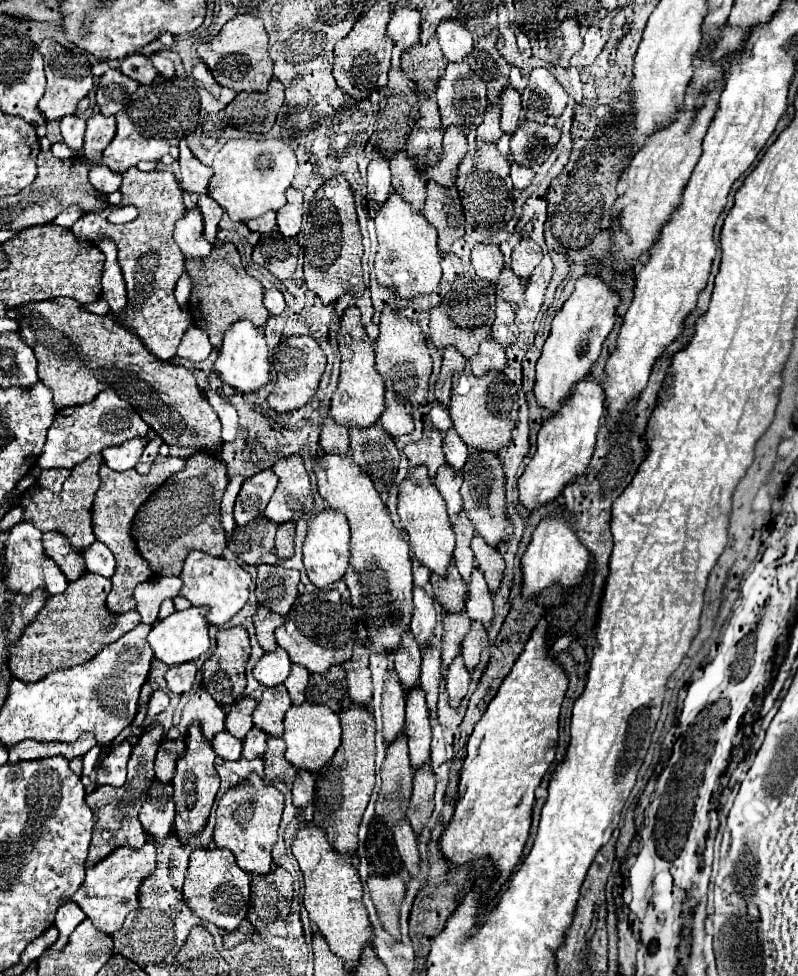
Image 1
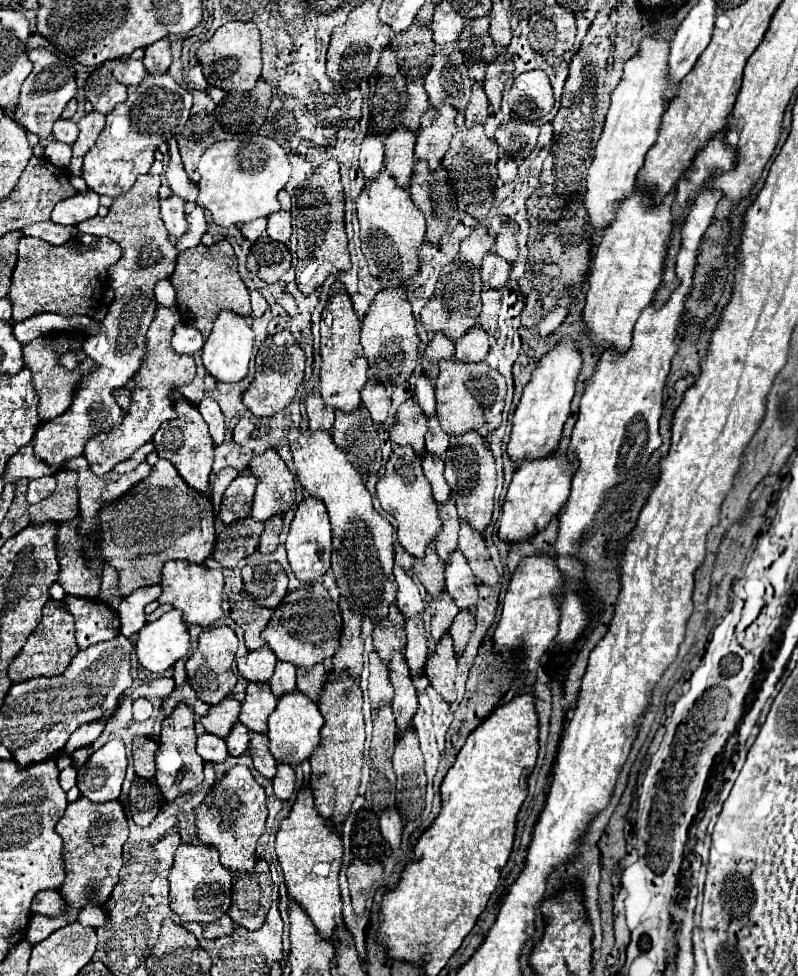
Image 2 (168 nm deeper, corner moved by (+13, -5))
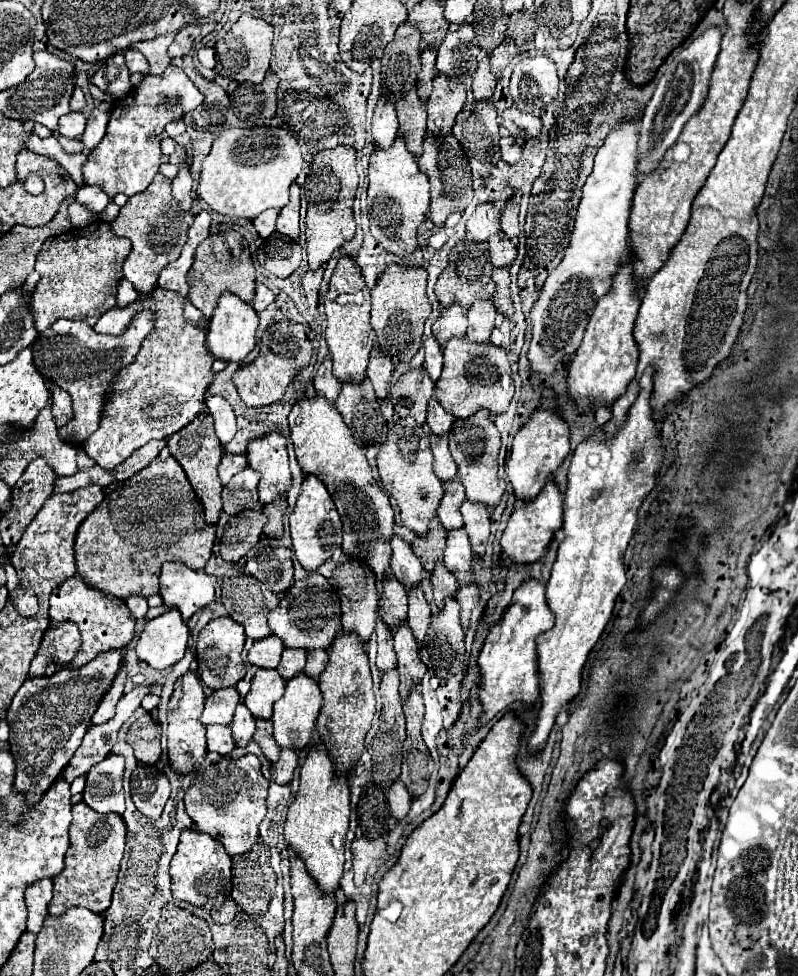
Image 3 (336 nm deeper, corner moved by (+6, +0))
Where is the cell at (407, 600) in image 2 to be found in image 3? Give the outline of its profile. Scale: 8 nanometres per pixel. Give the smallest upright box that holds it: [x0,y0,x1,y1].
[390,534,422,588]

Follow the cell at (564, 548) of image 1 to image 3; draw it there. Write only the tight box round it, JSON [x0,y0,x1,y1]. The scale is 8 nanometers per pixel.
[478,580,554,726]

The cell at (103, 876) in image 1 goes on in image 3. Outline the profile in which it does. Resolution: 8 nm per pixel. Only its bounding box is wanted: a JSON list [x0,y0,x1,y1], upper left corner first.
[26,878,52,934]

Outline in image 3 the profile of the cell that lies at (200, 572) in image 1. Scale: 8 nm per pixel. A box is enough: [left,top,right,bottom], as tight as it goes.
[160,562,216,620]

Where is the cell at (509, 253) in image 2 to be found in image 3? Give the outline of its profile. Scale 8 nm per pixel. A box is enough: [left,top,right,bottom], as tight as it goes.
[502,204,520,238]

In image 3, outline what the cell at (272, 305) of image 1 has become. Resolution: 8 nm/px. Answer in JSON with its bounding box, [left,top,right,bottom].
[252,284,274,312]

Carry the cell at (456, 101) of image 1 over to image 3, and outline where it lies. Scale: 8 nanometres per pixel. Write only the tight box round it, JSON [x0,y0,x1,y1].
[436,24,482,82]

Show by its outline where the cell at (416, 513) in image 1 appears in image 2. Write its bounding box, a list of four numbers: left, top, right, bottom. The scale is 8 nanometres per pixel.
[377,447,441,559]

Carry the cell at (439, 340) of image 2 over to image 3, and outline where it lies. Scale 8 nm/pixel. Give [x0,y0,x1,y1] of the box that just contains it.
[432,302,468,346]

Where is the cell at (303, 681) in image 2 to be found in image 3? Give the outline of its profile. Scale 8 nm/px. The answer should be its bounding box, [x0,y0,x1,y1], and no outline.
[304,648,328,680]

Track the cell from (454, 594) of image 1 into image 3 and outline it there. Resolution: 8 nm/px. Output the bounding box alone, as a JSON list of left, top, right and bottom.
[412,518,446,572]

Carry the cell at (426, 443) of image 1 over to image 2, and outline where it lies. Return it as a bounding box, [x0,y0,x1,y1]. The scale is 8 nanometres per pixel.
[389,399,427,455]

